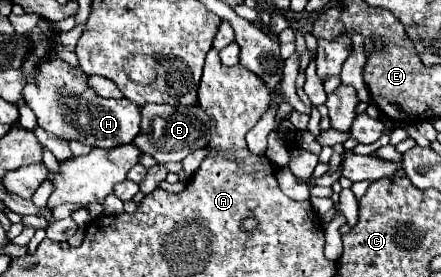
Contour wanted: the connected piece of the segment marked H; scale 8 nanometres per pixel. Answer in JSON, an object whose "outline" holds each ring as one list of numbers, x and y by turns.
{"outline":[[51,58,39,66,33,82,25,84,23,100,35,112,37,124,63,140,77,140,93,148,115,148,133,142,141,124,139,106,127,98,105,100,93,94,87,80,89,76,81,68,75,68,61,58]]}

